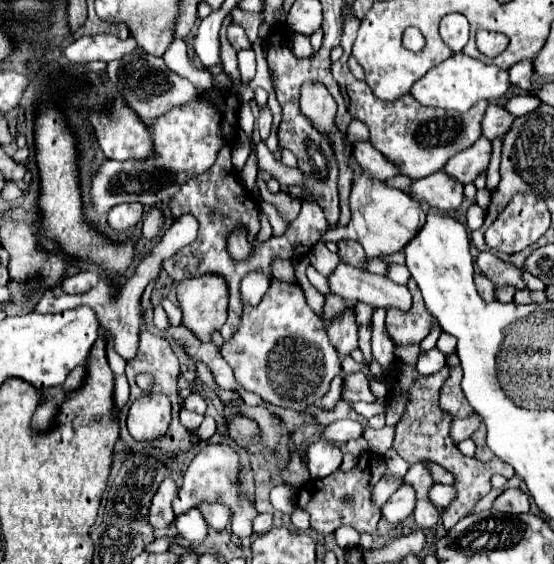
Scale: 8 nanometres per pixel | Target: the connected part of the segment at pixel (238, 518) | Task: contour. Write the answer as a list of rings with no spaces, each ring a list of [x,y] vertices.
[[[207,444],[189,464],[185,478],[183,478],[183,486],[179,490],[179,496],[173,500],[173,512],[185,514],[191,508],[197,508],[201,500],[209,500],[209,502],[223,502],[233,510],[231,516],[231,530],[239,536],[239,538],[249,538],[253,528],[253,518],[257,516],[257,510],[241,496],[241,490],[237,486],[237,478],[239,478],[239,456],[235,454],[235,450],[231,450],[229,446],[223,444]]]

